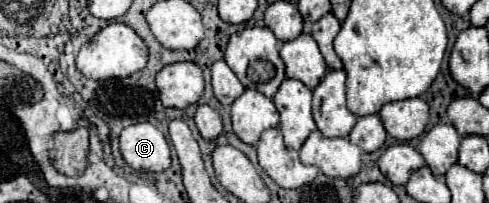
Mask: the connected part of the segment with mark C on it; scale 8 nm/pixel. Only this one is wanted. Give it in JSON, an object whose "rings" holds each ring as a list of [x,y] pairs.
{"rings":[[[135,123],[123,129],[121,155],[135,171],[165,171],[171,167],[171,147],[151,123]]]}

